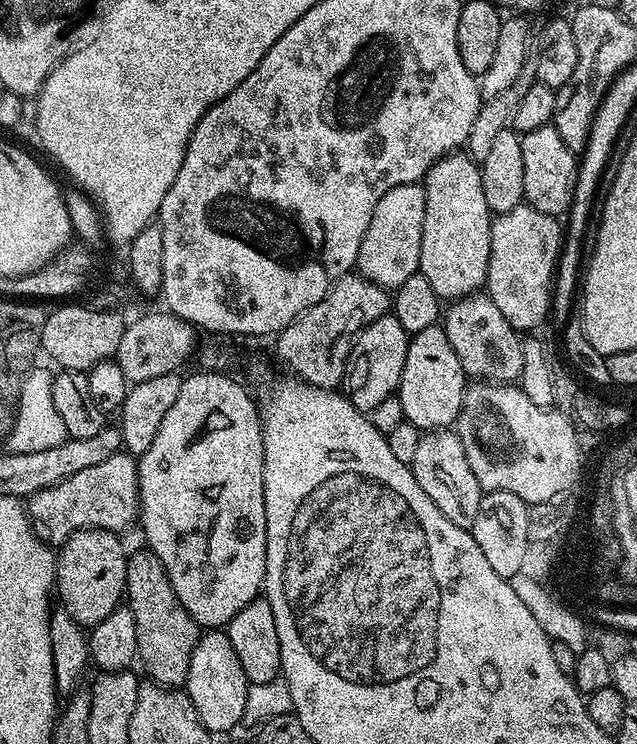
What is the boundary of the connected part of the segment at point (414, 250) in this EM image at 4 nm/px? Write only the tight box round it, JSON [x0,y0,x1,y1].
[355,184,426,290]

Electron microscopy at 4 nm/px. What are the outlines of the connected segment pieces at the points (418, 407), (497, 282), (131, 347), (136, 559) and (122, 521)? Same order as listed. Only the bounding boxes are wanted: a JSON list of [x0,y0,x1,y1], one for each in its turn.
[[398,327,466,430],[486,202,562,330],[114,310,197,385],[124,550,202,688],[26,450,140,546]]

